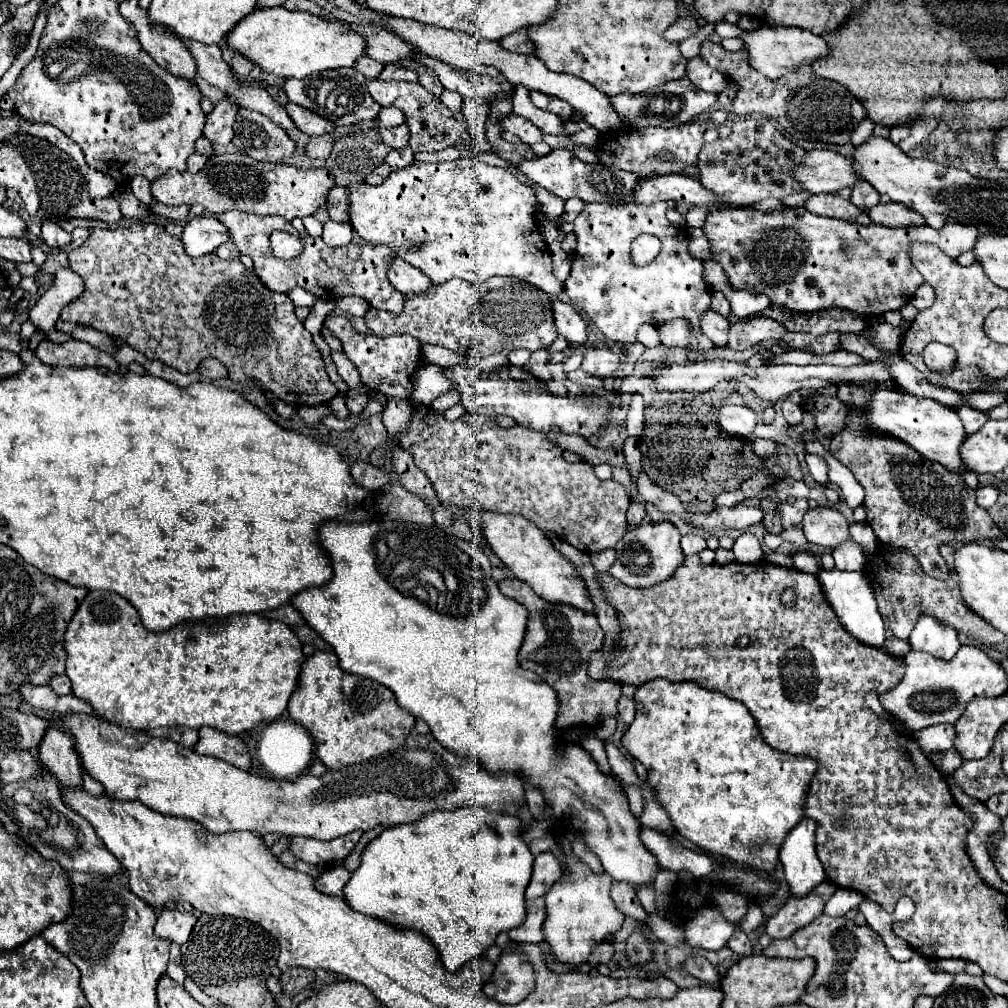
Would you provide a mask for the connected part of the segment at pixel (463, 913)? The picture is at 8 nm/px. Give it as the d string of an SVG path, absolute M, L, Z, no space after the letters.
M485 808L437 810L417 822L383 830L363 850L361 866L353 872L345 888L345 898L357 912L423 932L439 950L439 958L449 972L483 954L499 932L517 928L525 920L523 894L531 878L533 854L523 838L519 840L519 820L515 816L499 812L483 816L483 812Z

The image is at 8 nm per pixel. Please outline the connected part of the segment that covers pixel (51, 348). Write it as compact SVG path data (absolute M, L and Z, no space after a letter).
M41 342L35 350L35 356L43 364L53 366L105 366L111 370L119 368L119 364L107 352L85 342Z

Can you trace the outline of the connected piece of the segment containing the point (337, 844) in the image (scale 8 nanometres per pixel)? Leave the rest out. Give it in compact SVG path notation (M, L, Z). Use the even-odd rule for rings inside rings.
M357 830L335 838L331 842L321 842L315 838L291 838L291 846L289 850L303 862L311 862L311 864L323 864L323 862L331 862L331 860L339 860L339 858L347 858L349 852L355 848L357 840L361 838L363 832Z

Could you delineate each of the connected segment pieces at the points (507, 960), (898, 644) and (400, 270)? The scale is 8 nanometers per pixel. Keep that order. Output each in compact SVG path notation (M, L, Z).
M505 950L495 966L491 980L485 984L485 994L503 1004L521 1002L535 984L531 964L523 954Z
M889 636L889 638L885 640L883 648L885 648L889 654L893 654L893 656L905 656L905 654L909 652L907 640L899 640L899 638L895 638L895 636Z
M401 258L393 262L389 270L389 280L393 288L401 294L423 294L433 286L433 282L427 280L427 276L423 276L415 266L407 264Z

